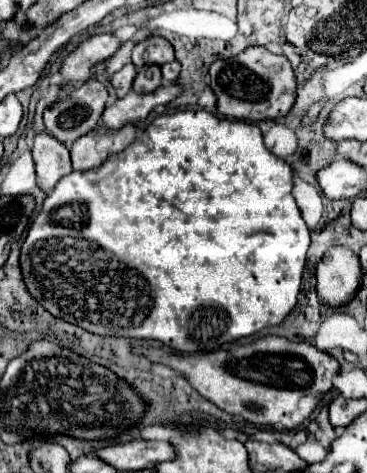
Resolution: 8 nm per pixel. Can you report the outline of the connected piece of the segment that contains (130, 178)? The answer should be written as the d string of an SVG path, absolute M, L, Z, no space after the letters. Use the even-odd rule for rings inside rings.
M184 110L184 112L164 114L164 116L154 118L152 124L134 140L134 144L130 144L126 150L110 156L96 170L72 172L72 174L64 176L56 184L56 188L48 194L48 198L44 200L42 212L32 222L28 236L22 244L20 264L22 264L26 288L30 288L30 294L52 316L64 318L66 322L72 322L88 332L102 334L102 336L160 340L162 344L166 344L178 352L214 352L214 348L222 348L236 338L244 338L254 332L260 332L262 328L282 324L282 320L296 306L300 284L302 284L302 272L306 266L308 246L310 246L310 230L308 230L306 222L302 220L296 200L292 196L292 166L286 160L276 158L264 146L260 128L254 124L240 122L240 120L218 118L204 110ZM60 202L86 204L88 226L82 226L78 230L56 226L58 222L54 222L50 218L50 214L60 206ZM72 236L84 238L84 240L74 240ZM88 240L94 240L100 248L92 248L90 244L94 244L94 242L88 242Z

